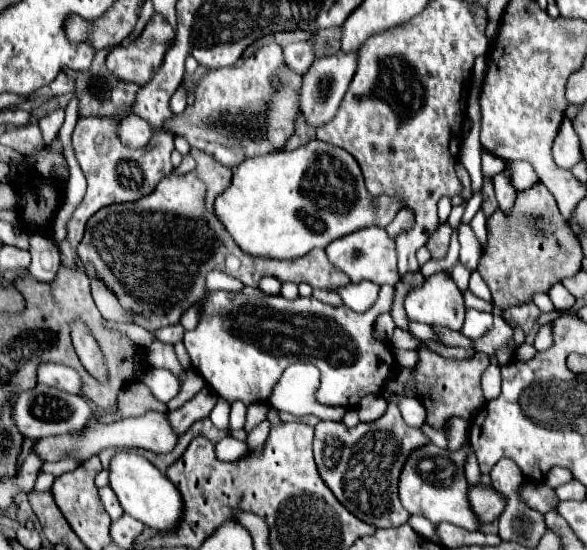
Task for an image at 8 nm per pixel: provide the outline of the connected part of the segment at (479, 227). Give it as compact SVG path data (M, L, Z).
M480 209L472 221L470 222L470 226L474 231L479 243L481 244L482 250L485 250L487 243L487 228L486 228L486 217L482 209Z

